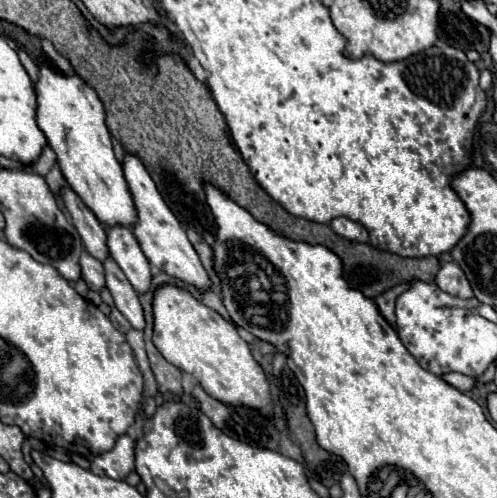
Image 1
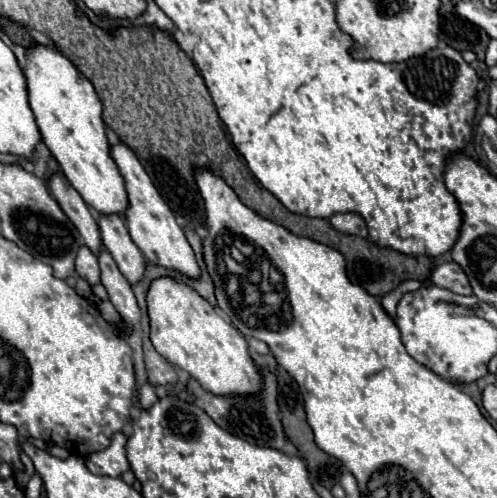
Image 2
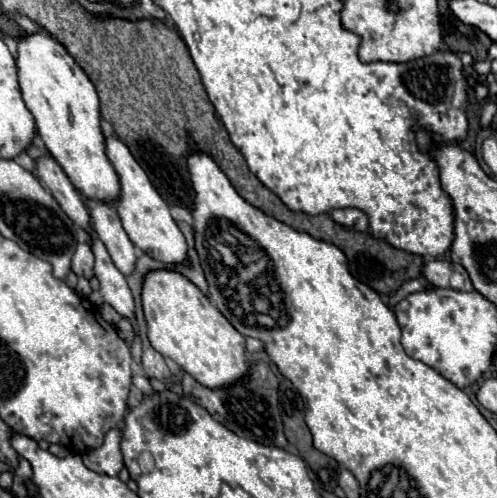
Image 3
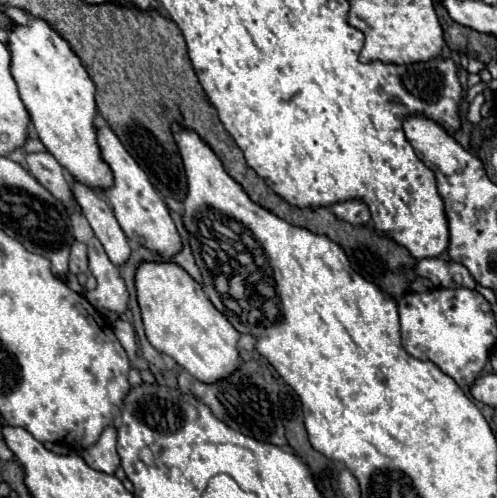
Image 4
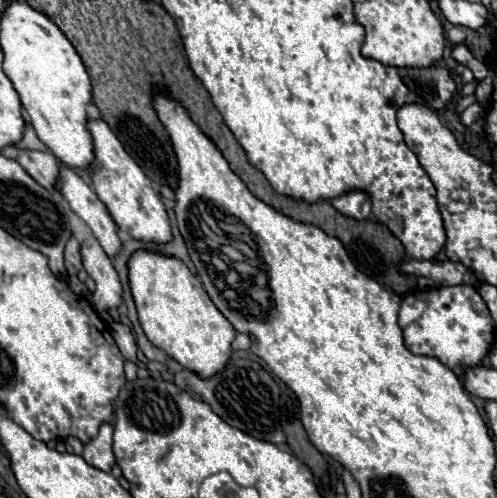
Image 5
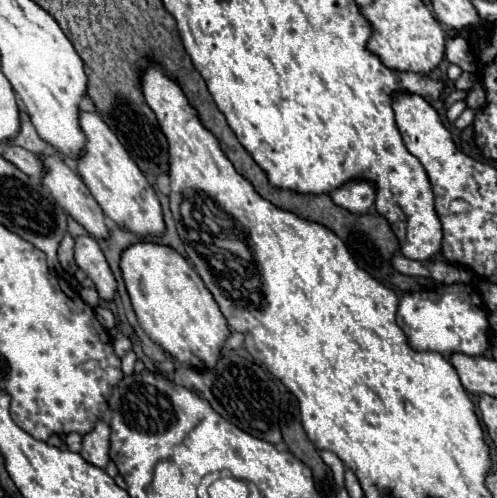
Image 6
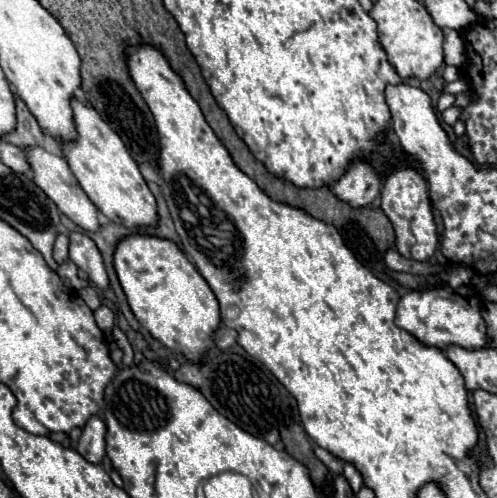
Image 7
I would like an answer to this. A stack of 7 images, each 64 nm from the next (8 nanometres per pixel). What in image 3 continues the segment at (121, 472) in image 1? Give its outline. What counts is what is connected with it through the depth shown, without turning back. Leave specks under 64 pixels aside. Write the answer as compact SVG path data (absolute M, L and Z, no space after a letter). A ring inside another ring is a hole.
M110 430L104 436L104 444L100 448L90 450L88 454L82 456L84 464L92 472L118 476L118 472L124 468L124 460L122 460L122 452L120 452L120 440L122 440L120 430Z

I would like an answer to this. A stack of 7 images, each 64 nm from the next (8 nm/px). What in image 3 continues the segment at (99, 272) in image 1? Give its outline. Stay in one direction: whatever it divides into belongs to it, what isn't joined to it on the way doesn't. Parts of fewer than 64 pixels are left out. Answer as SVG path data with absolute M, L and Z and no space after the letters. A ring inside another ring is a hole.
M78 244L74 258L72 258L72 272L76 276L84 276L84 278L92 278L94 276L94 256L90 250L90 244Z

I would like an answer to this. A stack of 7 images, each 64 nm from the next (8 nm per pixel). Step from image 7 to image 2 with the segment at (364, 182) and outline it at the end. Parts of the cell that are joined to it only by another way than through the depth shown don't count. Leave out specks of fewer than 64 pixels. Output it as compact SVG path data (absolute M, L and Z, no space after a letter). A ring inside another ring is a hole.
M334 214L330 218L330 224L344 232L344 234L352 234L352 236L360 236L360 238L368 238L368 230L366 230L366 222L358 216L358 214Z

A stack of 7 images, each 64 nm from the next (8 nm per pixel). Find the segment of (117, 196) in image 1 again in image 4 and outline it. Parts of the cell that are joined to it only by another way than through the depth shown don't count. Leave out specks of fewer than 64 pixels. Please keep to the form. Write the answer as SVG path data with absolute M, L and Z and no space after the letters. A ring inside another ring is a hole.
M28 16L28 26L12 26L8 32L10 54L12 54L12 76L18 84L20 98L32 116L32 124L46 146L46 150L60 162L70 176L98 190L108 190L114 184L110 166L102 160L96 142L96 100L94 82L80 64L78 56L70 50L68 42L54 32L44 20Z

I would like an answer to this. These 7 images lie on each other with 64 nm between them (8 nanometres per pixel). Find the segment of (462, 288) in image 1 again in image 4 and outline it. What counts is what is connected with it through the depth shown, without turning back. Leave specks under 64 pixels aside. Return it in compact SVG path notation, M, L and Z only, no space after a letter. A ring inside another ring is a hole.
M424 258L416 264L416 274L424 276L424 278L430 278L436 286L444 286L444 288L454 288L456 284L452 282L452 276L462 274L462 278L464 278L462 286L468 288L468 290L476 288L476 282L472 280L470 272L462 264L456 264L452 260L446 262L442 258Z

